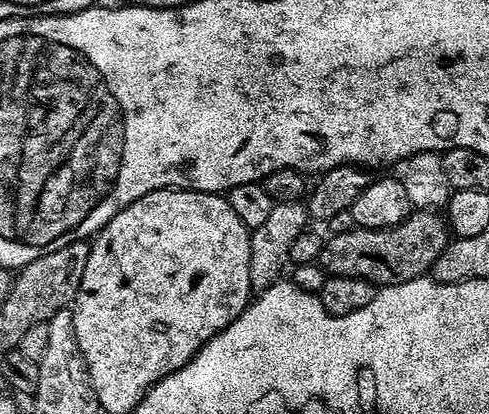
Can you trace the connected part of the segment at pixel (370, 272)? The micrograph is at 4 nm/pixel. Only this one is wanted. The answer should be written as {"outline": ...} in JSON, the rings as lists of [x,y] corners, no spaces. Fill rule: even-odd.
{"outline":[[[419,209],[390,229],[355,227],[346,233],[332,234],[324,242],[319,264],[331,277],[367,279],[378,287],[398,285],[426,276],[450,240],[448,220],[440,212]]]}

